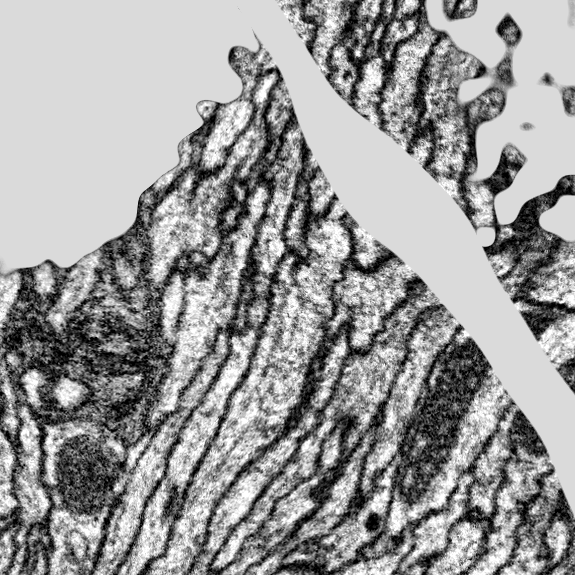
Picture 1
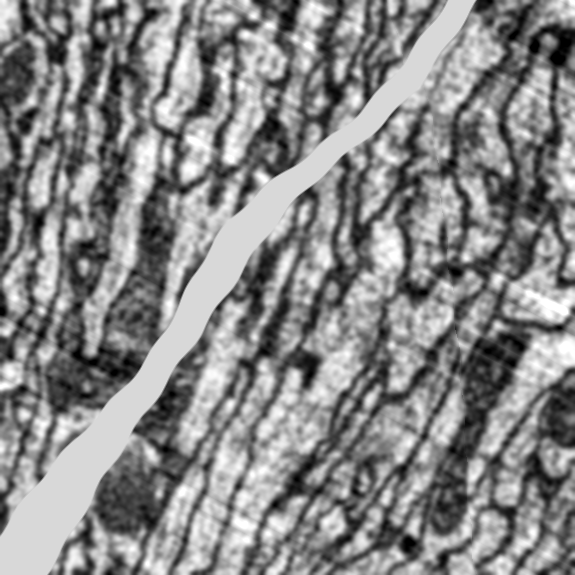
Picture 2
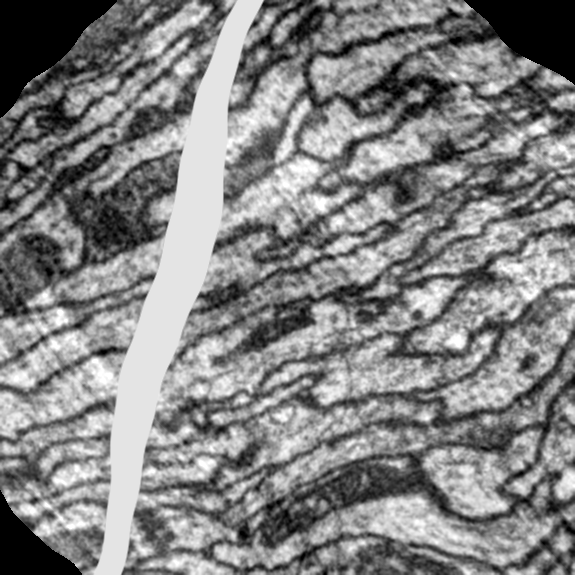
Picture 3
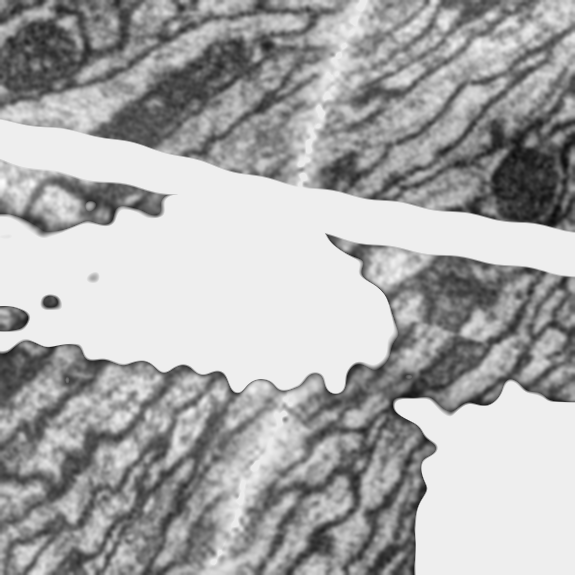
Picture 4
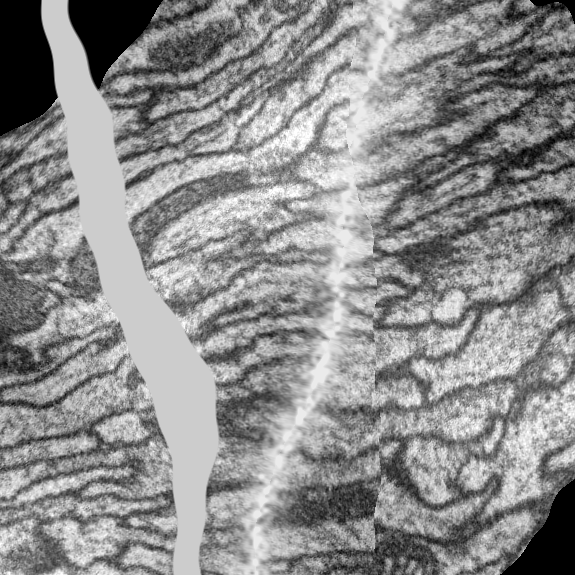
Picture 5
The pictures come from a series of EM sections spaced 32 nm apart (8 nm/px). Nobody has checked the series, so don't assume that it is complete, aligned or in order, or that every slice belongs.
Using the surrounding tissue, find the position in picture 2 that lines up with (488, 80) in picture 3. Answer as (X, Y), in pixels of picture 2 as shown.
(246, 11)

